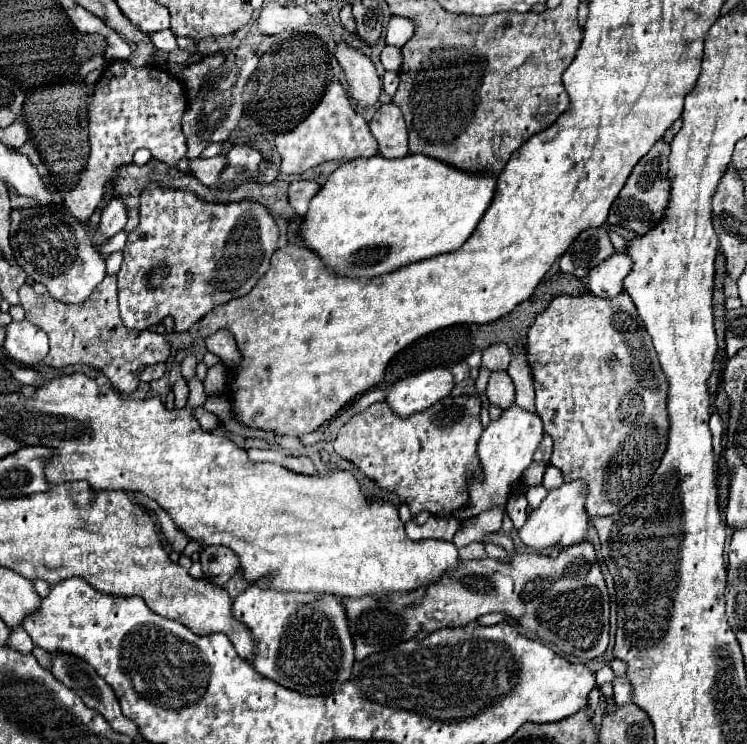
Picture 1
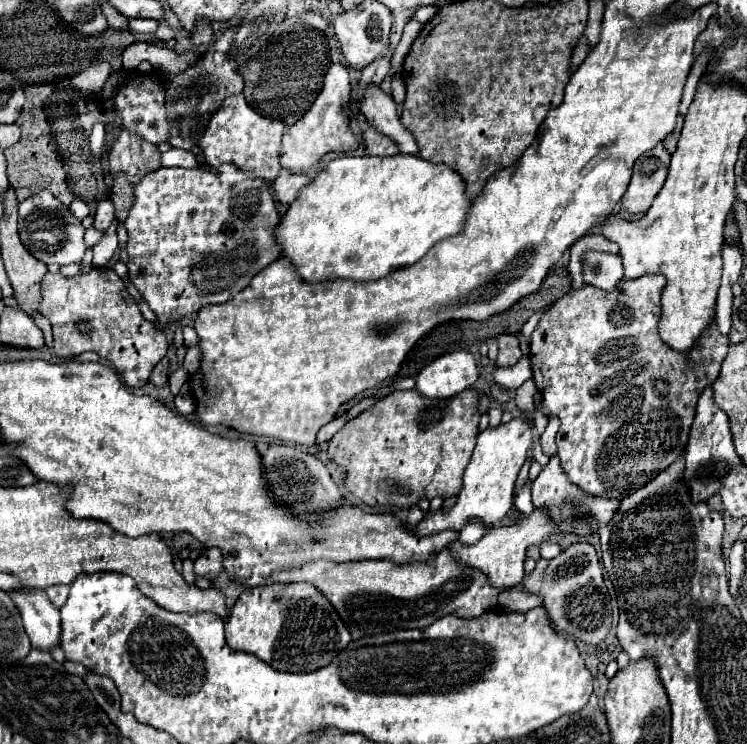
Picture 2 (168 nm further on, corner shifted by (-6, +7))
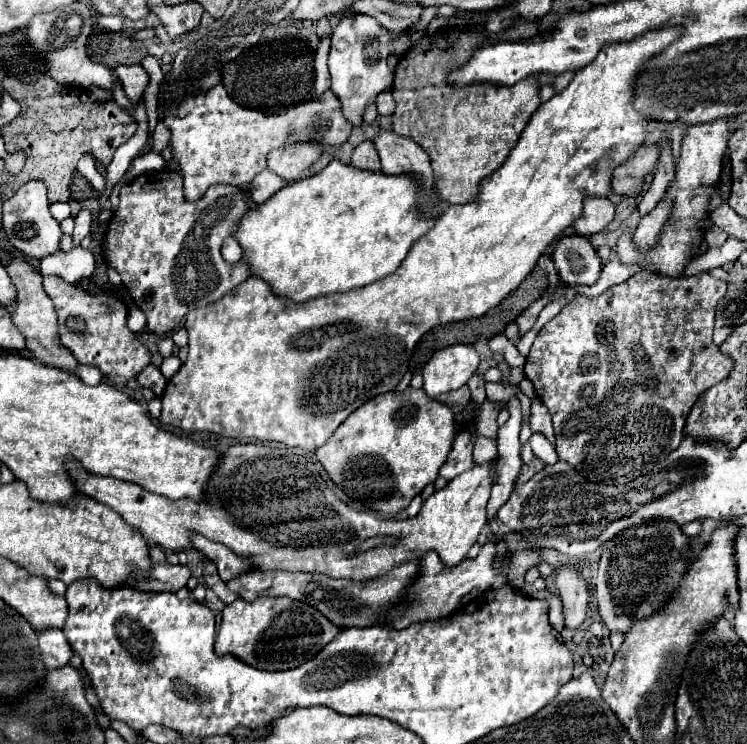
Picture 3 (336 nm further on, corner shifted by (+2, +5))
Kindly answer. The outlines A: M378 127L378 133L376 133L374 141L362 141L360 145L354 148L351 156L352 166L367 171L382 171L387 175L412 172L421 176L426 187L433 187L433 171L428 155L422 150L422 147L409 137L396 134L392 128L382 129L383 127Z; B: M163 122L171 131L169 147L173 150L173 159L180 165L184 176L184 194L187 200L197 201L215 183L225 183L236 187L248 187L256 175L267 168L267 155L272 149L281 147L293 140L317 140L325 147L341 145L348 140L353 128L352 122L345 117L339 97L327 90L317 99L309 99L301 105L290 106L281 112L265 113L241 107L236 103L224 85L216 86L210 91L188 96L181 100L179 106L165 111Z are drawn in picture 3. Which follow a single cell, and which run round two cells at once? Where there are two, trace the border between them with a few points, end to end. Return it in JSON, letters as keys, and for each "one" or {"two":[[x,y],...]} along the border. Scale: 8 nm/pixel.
{"A":{"two":[[373,141],[373,146],[380,159],[381,170]]},"B":"one"}

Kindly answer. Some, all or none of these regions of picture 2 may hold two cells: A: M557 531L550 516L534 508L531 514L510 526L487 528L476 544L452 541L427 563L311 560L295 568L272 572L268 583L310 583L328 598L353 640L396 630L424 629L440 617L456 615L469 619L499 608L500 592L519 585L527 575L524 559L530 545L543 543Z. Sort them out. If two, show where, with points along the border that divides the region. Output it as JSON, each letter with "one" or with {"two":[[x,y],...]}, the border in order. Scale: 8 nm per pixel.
{"A":{"two":[[447,548],[461,565],[479,570],[492,586],[501,591]]}}

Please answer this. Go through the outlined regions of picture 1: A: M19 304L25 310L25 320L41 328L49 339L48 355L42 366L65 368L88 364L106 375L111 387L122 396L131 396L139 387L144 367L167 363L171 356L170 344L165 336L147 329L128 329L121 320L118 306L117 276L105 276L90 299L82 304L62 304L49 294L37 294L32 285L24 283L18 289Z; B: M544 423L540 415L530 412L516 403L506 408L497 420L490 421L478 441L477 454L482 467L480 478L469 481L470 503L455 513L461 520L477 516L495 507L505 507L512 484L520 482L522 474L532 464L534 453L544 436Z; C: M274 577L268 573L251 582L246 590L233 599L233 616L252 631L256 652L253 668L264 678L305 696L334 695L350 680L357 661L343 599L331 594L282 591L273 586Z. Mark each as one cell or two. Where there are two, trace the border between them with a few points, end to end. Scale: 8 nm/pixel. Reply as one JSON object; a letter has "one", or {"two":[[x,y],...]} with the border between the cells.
{"A":"one","B":"one","C":"one"}

